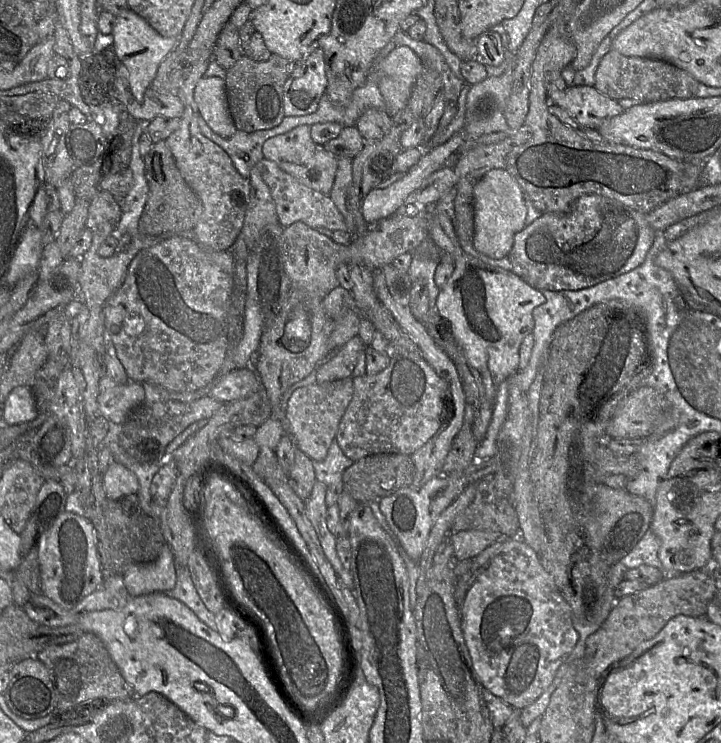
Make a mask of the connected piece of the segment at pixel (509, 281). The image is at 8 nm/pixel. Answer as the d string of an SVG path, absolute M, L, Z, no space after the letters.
M436 212L432 216L430 224L429 224L429 236L444 253L449 254L452 257L453 263L454 263L454 271L452 275L450 276L448 281L445 283L445 285L439 290L435 309L437 310L440 316L442 316L443 318L449 321L455 340L459 348L461 349L468 365L478 373L480 381L482 382L485 389L486 398L493 404L495 401L499 386L503 382L508 381L508 379L511 376L513 376L515 373L518 372L520 345L522 341L524 340L524 338L527 335L533 333L533 330L534 330L533 310L536 307L540 306L541 304L545 303L546 298L540 290L535 289L532 286L530 286L528 283L522 280L518 275L516 275L513 271L508 271L499 267L491 266L489 264L484 263L479 258L476 258L467 254L461 247L459 240L457 238L457 233L455 230L453 219L450 216L448 216L446 213Z

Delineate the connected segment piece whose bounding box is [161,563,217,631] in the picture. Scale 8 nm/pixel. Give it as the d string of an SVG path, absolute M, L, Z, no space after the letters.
M188 563L187 567L176 566L176 577L175 587L172 590L162 591L161 593L181 601L191 609L203 623L212 630L217 631L215 614L206 608L198 595L188 570Z

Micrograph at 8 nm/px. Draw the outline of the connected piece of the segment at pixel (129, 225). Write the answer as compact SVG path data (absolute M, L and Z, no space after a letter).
M137 121L132 136L131 158L128 168L132 171L132 184L127 194L119 200L121 216L112 234L137 234L137 226L148 197L148 184L145 179L144 157L139 151L139 137L146 131L148 121Z

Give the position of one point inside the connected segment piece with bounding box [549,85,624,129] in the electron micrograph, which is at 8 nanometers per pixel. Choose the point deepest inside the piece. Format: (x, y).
(591, 108)

